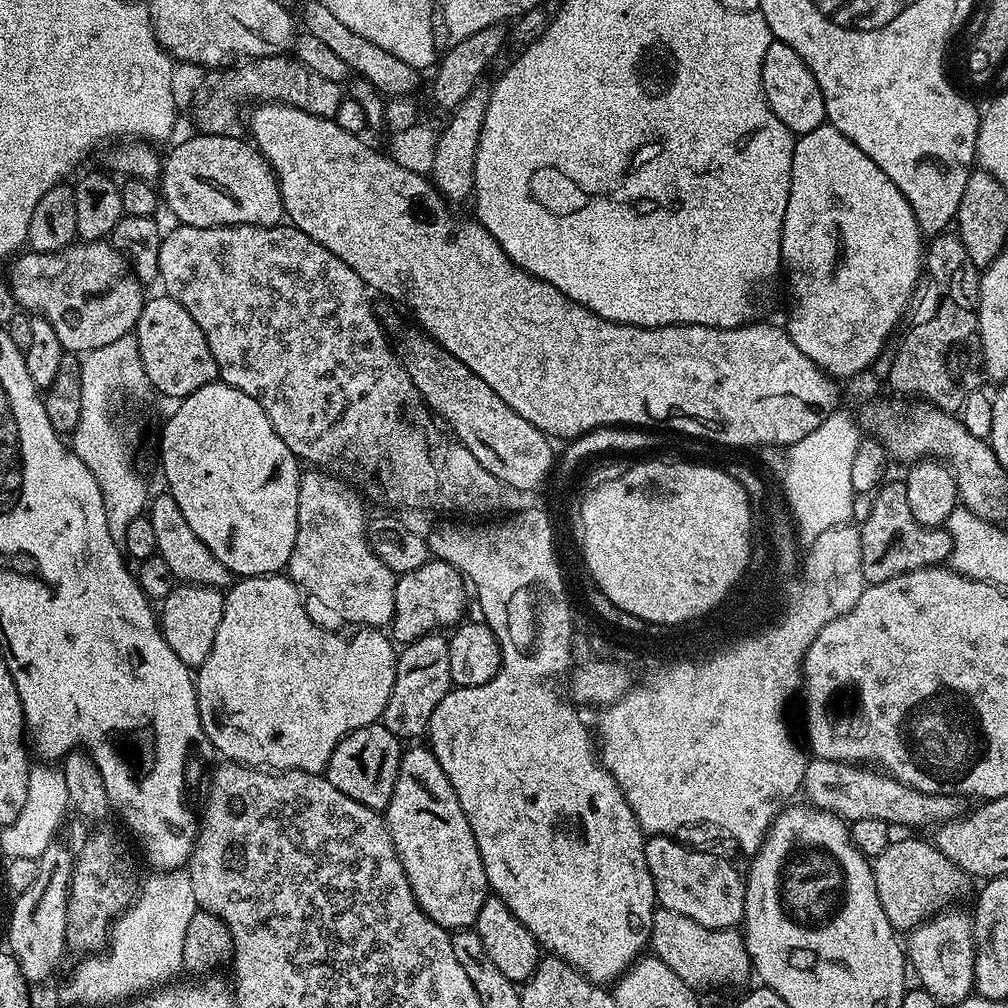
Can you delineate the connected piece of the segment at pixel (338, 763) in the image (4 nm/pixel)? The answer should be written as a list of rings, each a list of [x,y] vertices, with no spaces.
[[[383,722],[367,724],[346,734],[336,743],[328,759],[326,778],[330,786],[334,786],[334,790],[342,790],[346,798],[354,798],[354,802],[367,808],[384,810],[394,794],[401,755],[401,740],[390,734]]]

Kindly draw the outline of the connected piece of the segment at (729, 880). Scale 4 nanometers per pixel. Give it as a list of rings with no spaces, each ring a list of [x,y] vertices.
[[[652,834],[644,841],[644,853],[646,854],[646,866],[650,866],[650,878],[654,878],[654,890],[656,891],[657,905],[666,910],[674,910],[674,914],[682,914],[682,918],[690,918],[694,922],[698,922],[698,926],[706,926],[707,928],[736,928],[744,918],[744,881],[745,877],[727,860],[724,856],[715,856],[712,852],[699,852],[696,848],[687,848],[684,844],[672,840],[668,834]]]

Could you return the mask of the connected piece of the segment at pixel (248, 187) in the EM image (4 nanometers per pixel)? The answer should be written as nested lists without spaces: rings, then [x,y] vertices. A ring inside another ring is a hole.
[[[195,134],[176,144],[163,157],[158,191],[180,224],[221,228],[224,224],[253,224],[271,228],[285,219],[276,172],[247,139]]]

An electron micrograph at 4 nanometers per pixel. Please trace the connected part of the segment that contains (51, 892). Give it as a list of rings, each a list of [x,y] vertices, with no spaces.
[[[57,835],[52,840],[45,852],[40,856],[40,869],[38,878],[30,890],[19,893],[12,904],[12,917],[8,920],[8,944],[12,956],[18,962],[22,974],[27,978],[29,985],[36,986],[43,980],[48,980],[52,976],[52,971],[60,962],[60,958],[66,949],[68,941],[68,897],[66,889],[72,883],[72,870],[74,867],[74,853],[71,851],[66,835]]]

